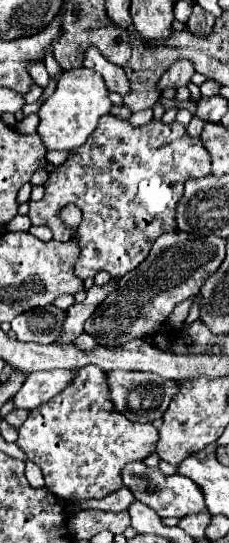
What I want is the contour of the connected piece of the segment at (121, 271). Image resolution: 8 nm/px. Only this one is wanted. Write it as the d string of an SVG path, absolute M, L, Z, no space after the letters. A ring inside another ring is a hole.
M106 114L102 120L98 120L98 132L94 132L94 136L90 136L82 148L70 152L64 164L50 172L48 182L44 184L44 198L30 202L28 216L32 224L48 226L54 234L54 240L58 242L76 238L80 246L80 260L74 264L74 274L80 280L94 278L102 270L108 272L112 280L118 280L148 256L154 240L160 234L176 230L176 204L182 198L184 182L190 178L204 178L208 174L210 154L206 152L200 138L190 138L186 134L186 126L178 122L162 124L160 120L152 120L146 126L132 126L126 120L118 120L116 116ZM68 204L76 204L82 210L82 222L76 230L58 220L58 210Z

